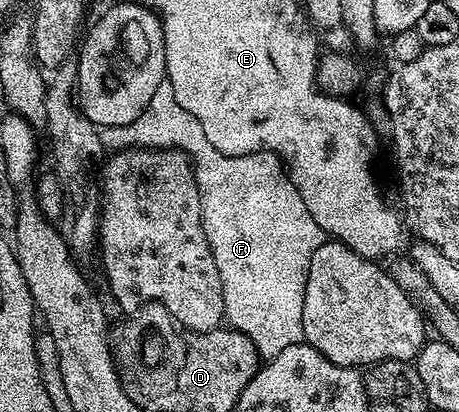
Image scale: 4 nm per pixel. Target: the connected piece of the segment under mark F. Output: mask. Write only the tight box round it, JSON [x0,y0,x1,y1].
[100,81,326,361]

